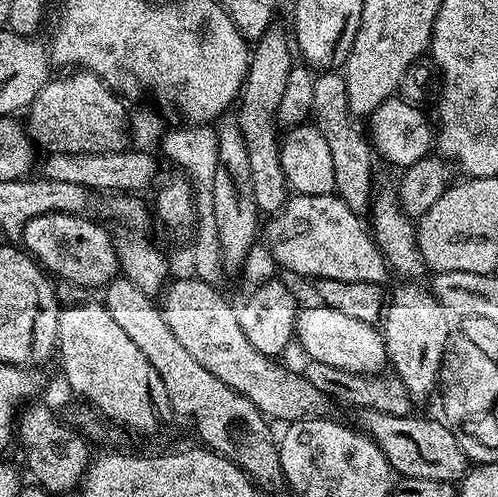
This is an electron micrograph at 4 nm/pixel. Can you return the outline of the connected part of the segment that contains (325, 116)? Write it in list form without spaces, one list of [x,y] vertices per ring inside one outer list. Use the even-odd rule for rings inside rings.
[[[324,71],[316,77],[314,83],[314,107],[311,124],[322,131],[322,139],[330,146],[330,156],[334,163],[335,195],[345,201],[350,211],[359,215],[369,212],[374,200],[372,193],[372,157],[374,151],[367,136],[356,130],[357,118],[350,111],[350,99],[346,91],[343,76],[336,71]]]

